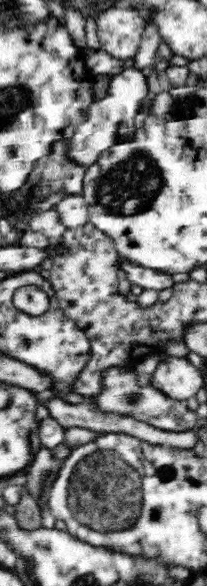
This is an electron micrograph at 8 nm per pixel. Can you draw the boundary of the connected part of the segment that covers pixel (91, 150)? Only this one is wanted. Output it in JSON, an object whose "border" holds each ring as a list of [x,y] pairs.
{"border":[[[126,68],[122,73],[111,76],[108,96],[95,100],[90,106],[87,121],[81,122],[75,134],[66,142],[68,156],[80,164],[80,166],[92,166],[104,151],[109,150],[117,139],[118,127],[125,118],[133,118],[136,113],[143,110],[143,100],[150,93],[148,83],[148,71]]]}

